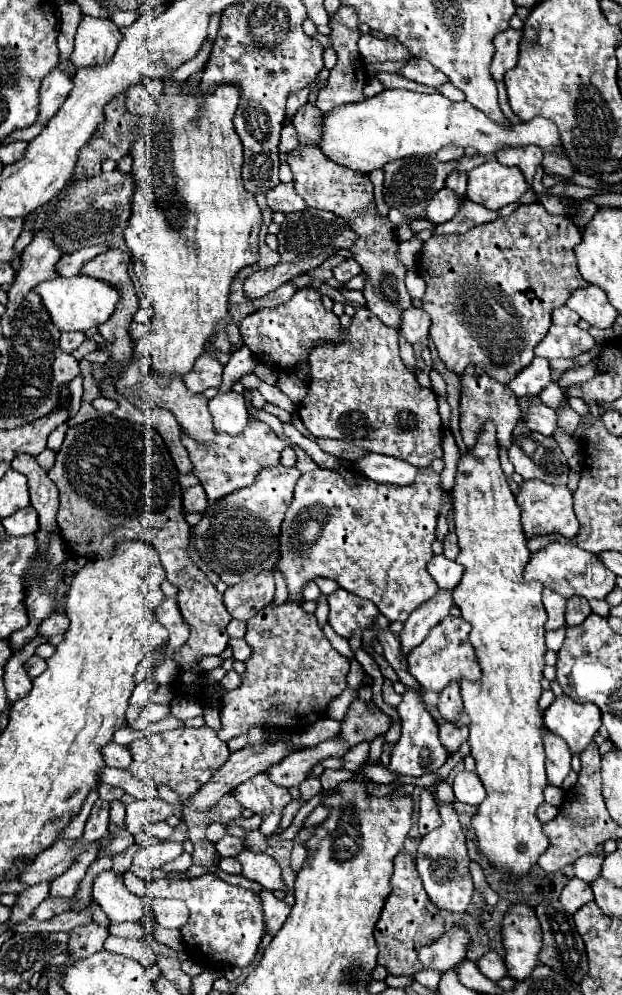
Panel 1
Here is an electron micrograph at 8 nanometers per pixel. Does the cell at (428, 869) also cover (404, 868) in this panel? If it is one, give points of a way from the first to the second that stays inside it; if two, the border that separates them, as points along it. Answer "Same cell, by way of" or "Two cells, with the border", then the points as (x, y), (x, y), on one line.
Two cells, with the border (415, 858), (414, 863), (416, 864), (425, 892), (429, 895), (431, 902), (440, 909)

